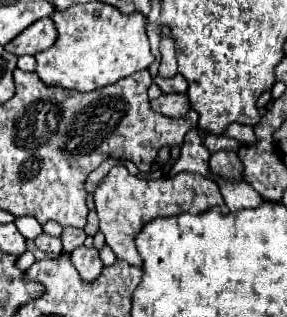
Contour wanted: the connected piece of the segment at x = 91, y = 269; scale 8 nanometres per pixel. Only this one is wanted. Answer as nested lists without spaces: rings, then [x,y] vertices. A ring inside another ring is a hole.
[[[79,246],[71,252],[73,264],[77,268],[77,272],[83,276],[83,280],[91,282],[95,280],[95,276],[99,276],[99,272],[103,270],[103,262],[99,258],[99,250],[95,246]]]

